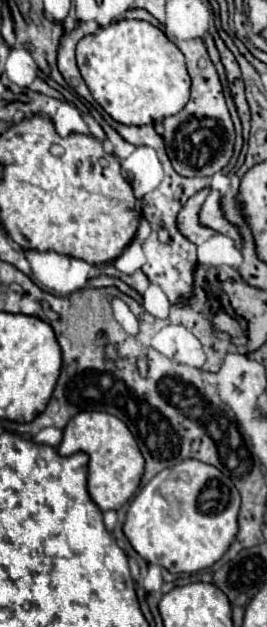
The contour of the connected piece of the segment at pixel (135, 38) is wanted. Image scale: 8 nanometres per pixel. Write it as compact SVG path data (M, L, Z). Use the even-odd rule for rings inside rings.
M120 20L108 28L100 28L96 34L84 36L76 46L76 60L84 82L88 84L94 100L120 124L146 126L162 122L168 116L178 114L190 100L190 76L186 72L184 54L168 36L144 20Z

